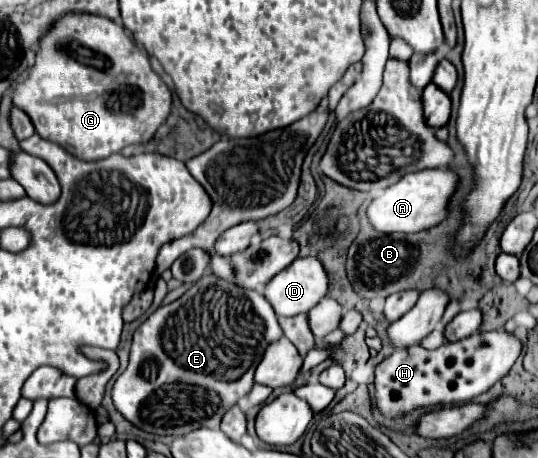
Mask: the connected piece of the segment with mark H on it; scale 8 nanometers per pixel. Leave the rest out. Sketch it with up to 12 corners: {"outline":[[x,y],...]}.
{"outline":[[474,332],[376,366],[386,416],[466,402],[508,374],[522,342]]}

